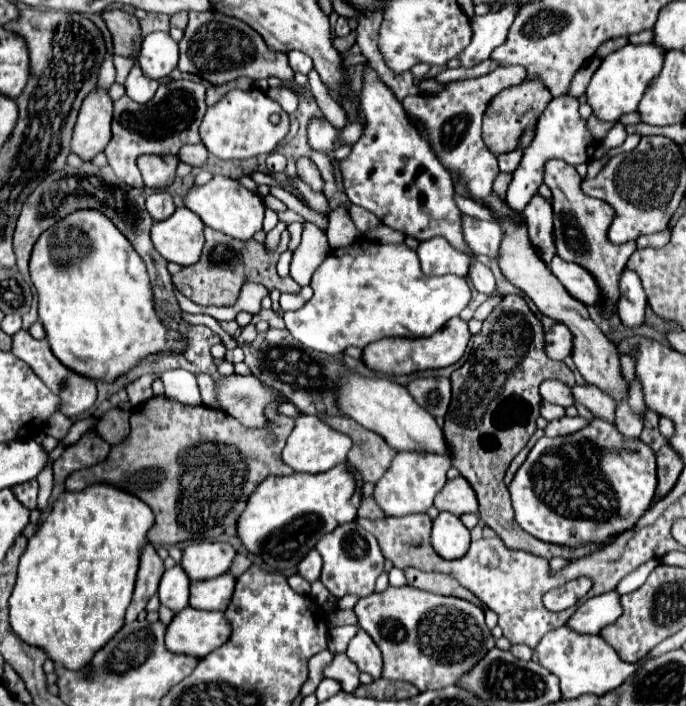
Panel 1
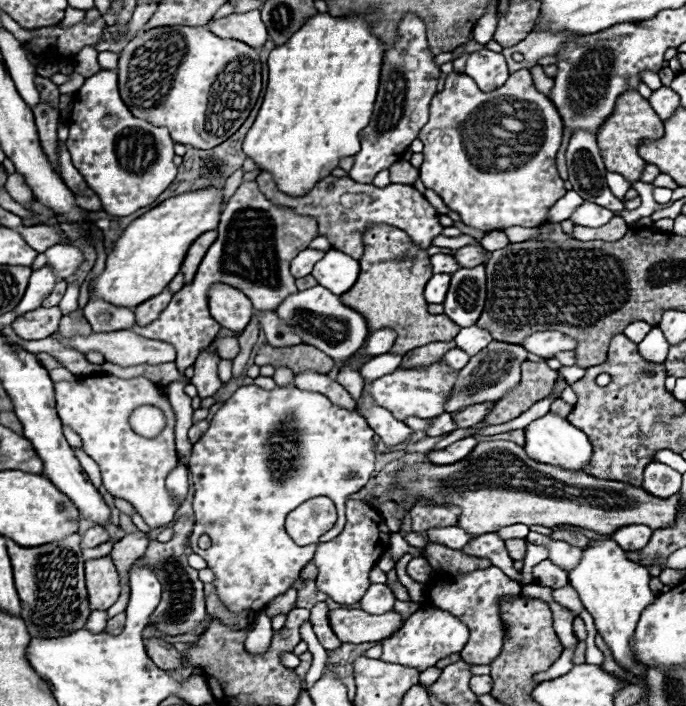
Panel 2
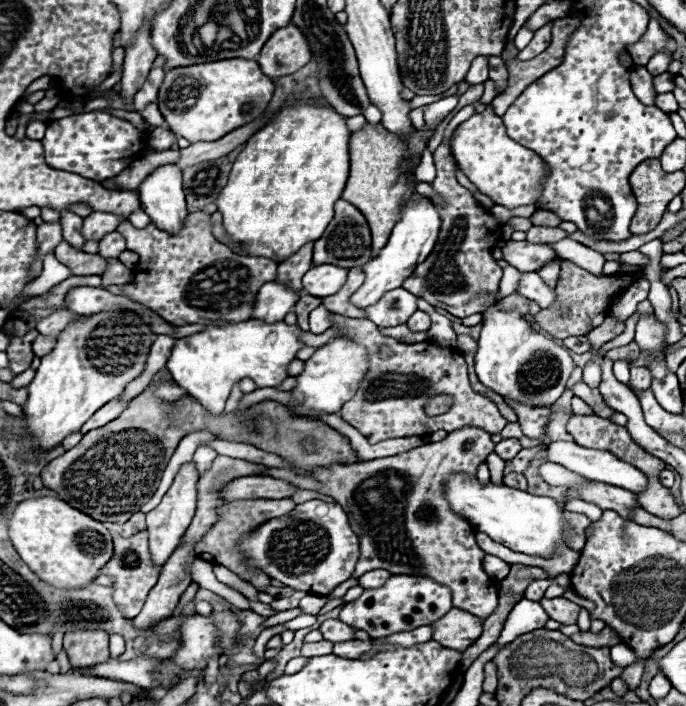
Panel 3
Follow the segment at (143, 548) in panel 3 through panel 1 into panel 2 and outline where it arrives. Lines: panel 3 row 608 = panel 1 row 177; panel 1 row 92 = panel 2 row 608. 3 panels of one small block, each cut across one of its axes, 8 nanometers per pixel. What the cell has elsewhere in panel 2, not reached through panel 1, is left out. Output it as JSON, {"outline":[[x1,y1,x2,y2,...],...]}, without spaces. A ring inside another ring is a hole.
{"outline":[[180,516,172,526,172,530,174,530,172,540,168,540,168,542,152,540,150,546,146,548,146,552,134,562,134,564,150,566,162,584,162,600,160,600,158,608,152,612,148,624,154,624,160,632,170,634,170,636,194,632,202,626,202,622,206,618,204,592,202,592,202,582,198,580,198,570,188,566,188,556,192,554,192,550,188,548,188,538,190,538,192,526,194,526,194,518]]}

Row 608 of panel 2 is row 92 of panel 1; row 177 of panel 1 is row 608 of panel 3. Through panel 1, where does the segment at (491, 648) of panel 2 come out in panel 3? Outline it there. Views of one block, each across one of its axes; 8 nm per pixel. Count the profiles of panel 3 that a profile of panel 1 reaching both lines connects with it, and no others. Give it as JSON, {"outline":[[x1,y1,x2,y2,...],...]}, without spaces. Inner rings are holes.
{"outline":[[460,428,448,434,442,442,430,442,408,452,366,460,348,466,320,468,316,472,300,470,280,456,258,450,250,444,226,440,210,440,200,446,210,446,222,456,242,458,268,468,294,468,298,474,310,474,324,484,322,494,332,496,348,514,354,532,360,536,360,560,354,578,368,570,388,570,392,574,420,574,452,590,454,606,486,620,498,606,498,590,492,590,494,580,484,572,484,552,476,544,476,530,468,520,454,514,444,496,444,486,452,474,476,476,478,466,494,452,494,442,480,428]]}

